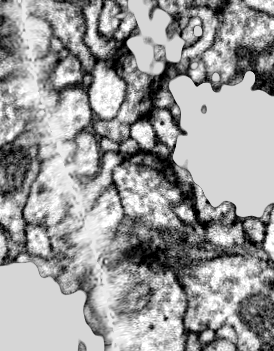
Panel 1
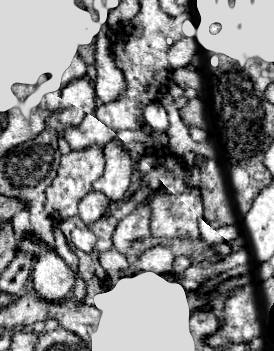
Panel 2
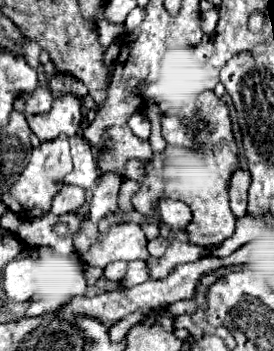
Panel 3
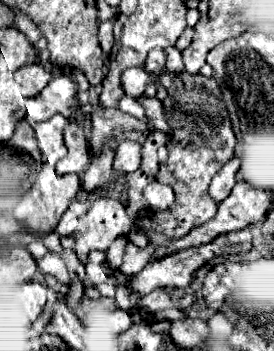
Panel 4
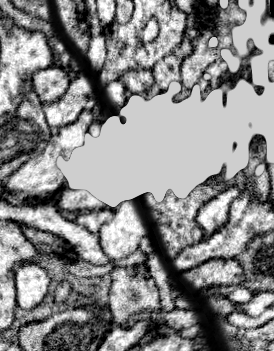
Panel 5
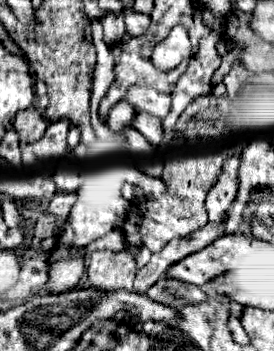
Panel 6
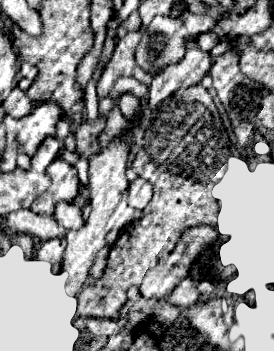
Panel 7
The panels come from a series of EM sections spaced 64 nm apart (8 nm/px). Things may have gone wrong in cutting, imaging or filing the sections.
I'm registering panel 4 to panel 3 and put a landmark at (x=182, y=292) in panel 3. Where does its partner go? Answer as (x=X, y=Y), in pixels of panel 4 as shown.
(x=168, y=282)

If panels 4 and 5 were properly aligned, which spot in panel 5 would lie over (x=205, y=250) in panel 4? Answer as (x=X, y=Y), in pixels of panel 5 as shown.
(x=196, y=273)

